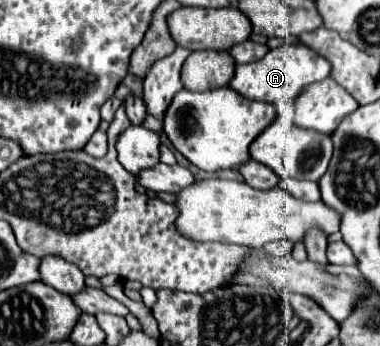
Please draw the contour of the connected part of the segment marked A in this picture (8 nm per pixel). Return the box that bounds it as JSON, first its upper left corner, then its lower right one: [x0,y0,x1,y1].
[229,42,329,112]

